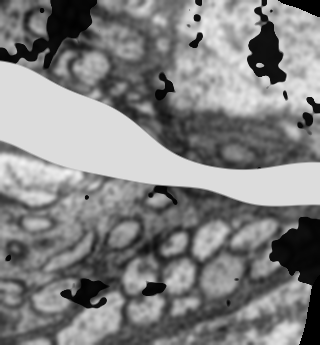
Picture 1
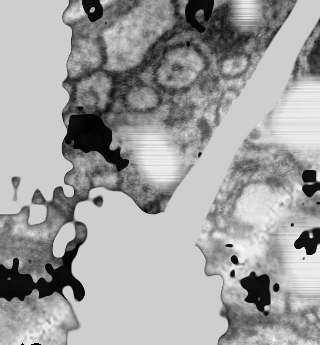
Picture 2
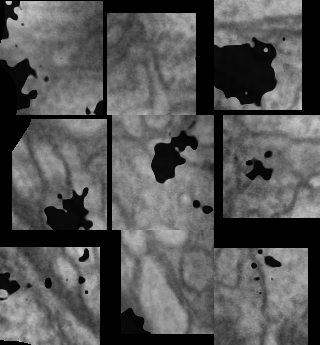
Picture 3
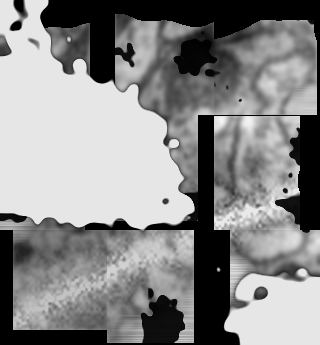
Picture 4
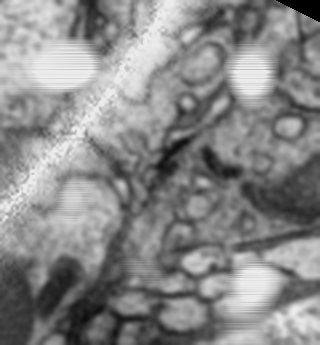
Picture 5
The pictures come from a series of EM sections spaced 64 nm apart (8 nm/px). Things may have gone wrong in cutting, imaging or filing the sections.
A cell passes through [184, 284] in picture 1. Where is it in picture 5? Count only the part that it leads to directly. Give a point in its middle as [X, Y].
[210, 287]

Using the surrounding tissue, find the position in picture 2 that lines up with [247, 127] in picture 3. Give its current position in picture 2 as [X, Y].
[237, 230]

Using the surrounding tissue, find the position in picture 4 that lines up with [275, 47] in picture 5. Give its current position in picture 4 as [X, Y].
[285, 166]

